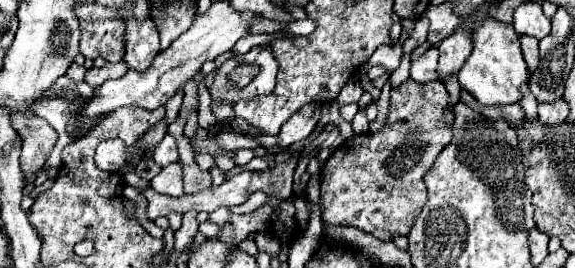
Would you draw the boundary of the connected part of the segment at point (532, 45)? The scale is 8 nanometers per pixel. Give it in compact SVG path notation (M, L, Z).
M522 35L520 37L520 43L522 43L522 53L524 53L524 59L528 63L528 69L534 71L538 67L538 39L536 37L530 37L530 35Z

